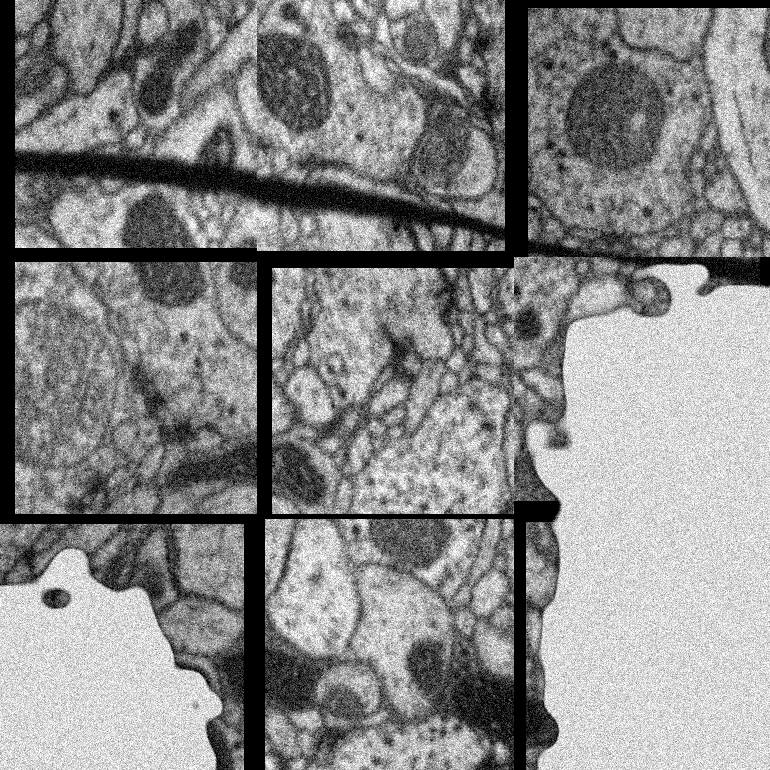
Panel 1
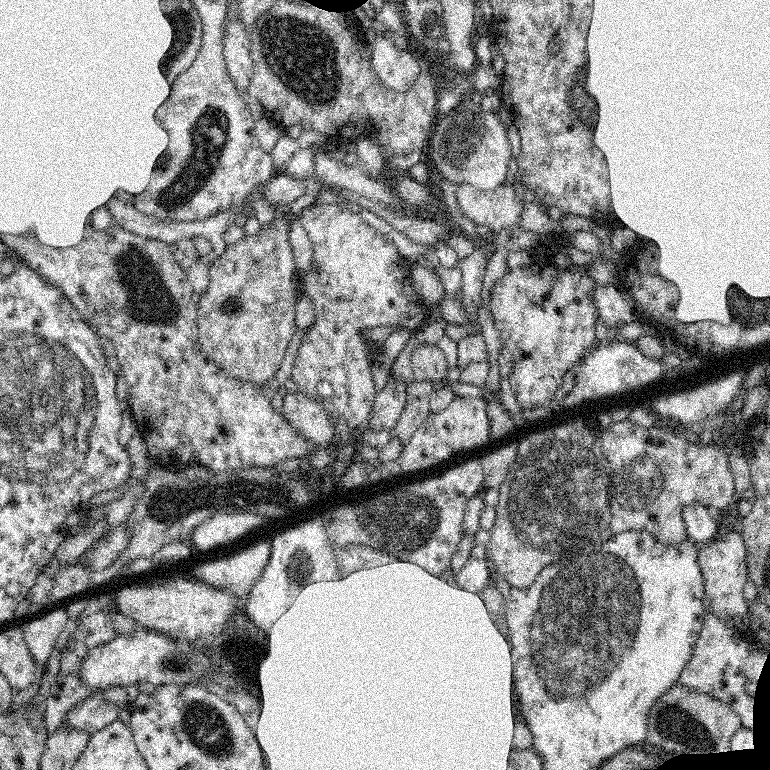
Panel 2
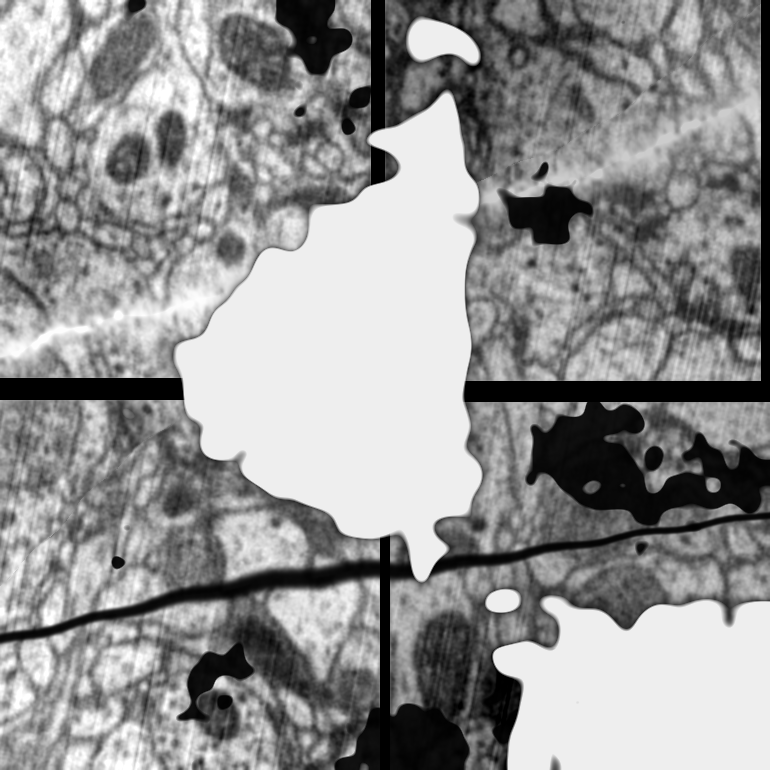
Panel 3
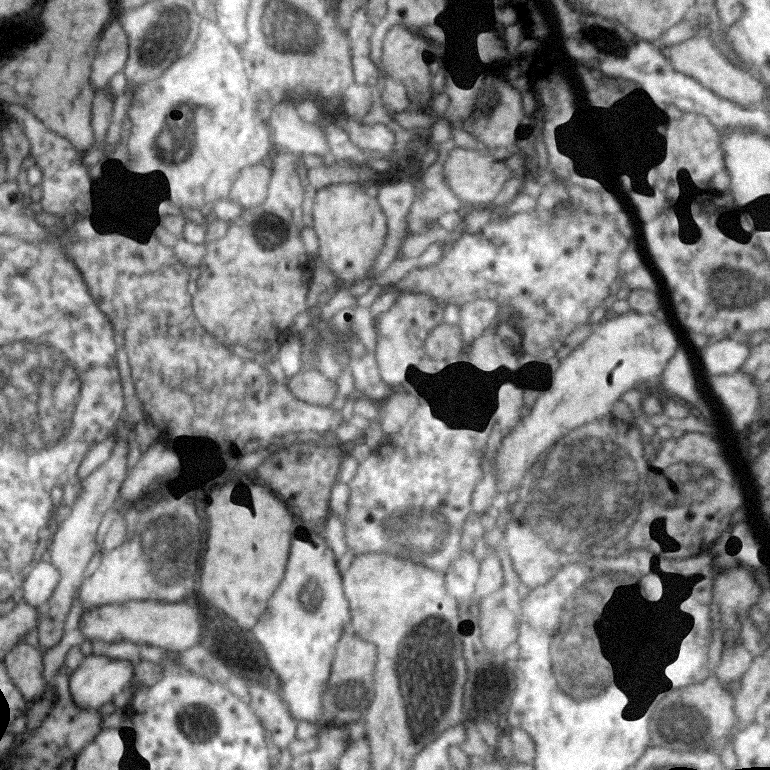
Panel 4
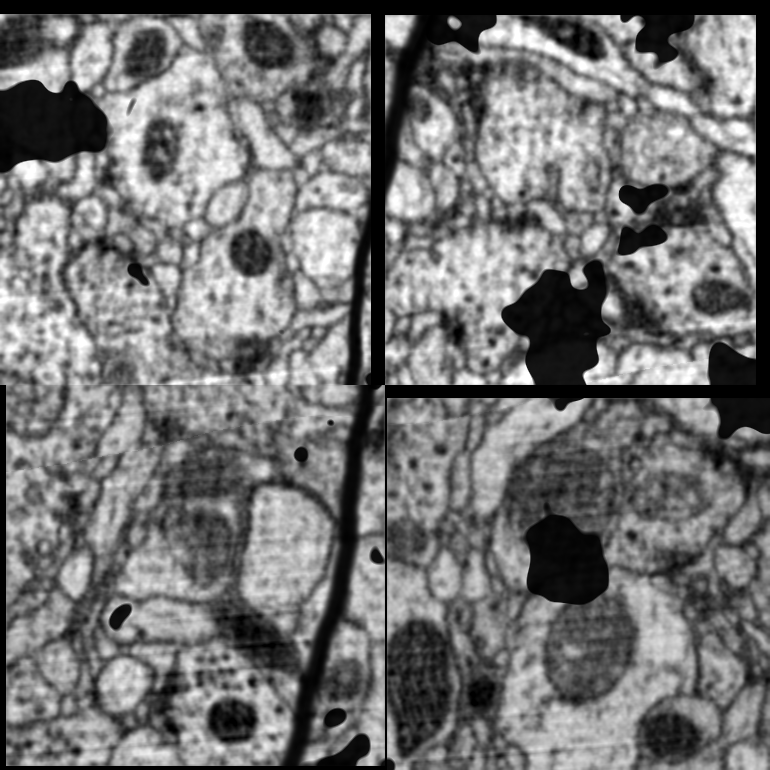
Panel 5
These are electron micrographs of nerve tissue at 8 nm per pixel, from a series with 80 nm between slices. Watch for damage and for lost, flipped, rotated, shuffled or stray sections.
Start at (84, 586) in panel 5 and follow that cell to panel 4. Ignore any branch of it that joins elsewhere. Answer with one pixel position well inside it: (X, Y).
(41, 582)

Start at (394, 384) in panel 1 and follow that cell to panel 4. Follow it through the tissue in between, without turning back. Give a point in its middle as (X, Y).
(403, 331)

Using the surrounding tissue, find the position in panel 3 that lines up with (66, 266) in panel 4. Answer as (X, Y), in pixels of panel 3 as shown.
(26, 281)

